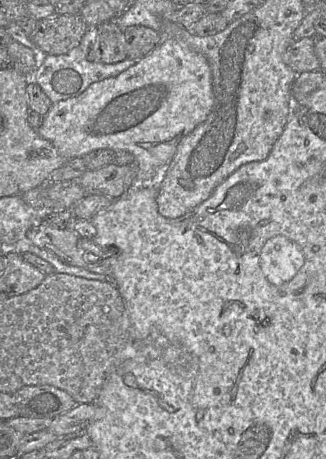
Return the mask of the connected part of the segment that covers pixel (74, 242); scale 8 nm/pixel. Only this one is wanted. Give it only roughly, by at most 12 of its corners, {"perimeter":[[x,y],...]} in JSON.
{"perimeter":[[39,221],[27,238],[63,263],[85,268],[79,236]]}

